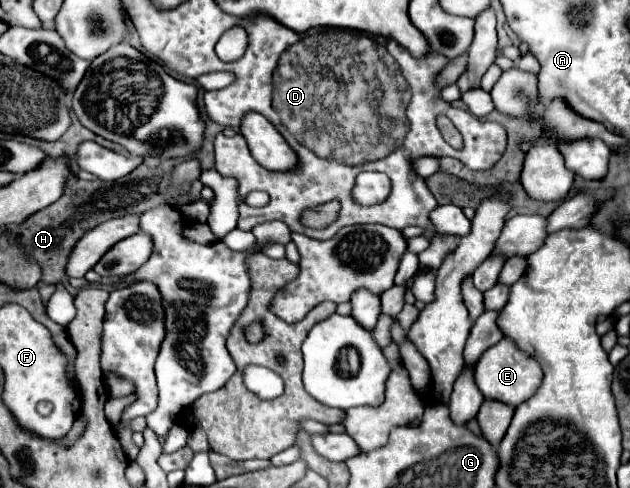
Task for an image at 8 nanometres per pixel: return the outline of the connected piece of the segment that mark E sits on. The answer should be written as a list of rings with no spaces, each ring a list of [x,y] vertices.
[[[503,338],[501,342],[497,342],[493,348],[489,348],[479,362],[475,364],[475,384],[481,390],[481,394],[485,398],[493,398],[499,402],[509,402],[509,406],[519,406],[521,402],[525,402],[529,396],[535,394],[537,386],[541,384],[541,368],[539,364],[527,356],[525,352],[521,352],[517,346],[513,346],[511,340]]]

